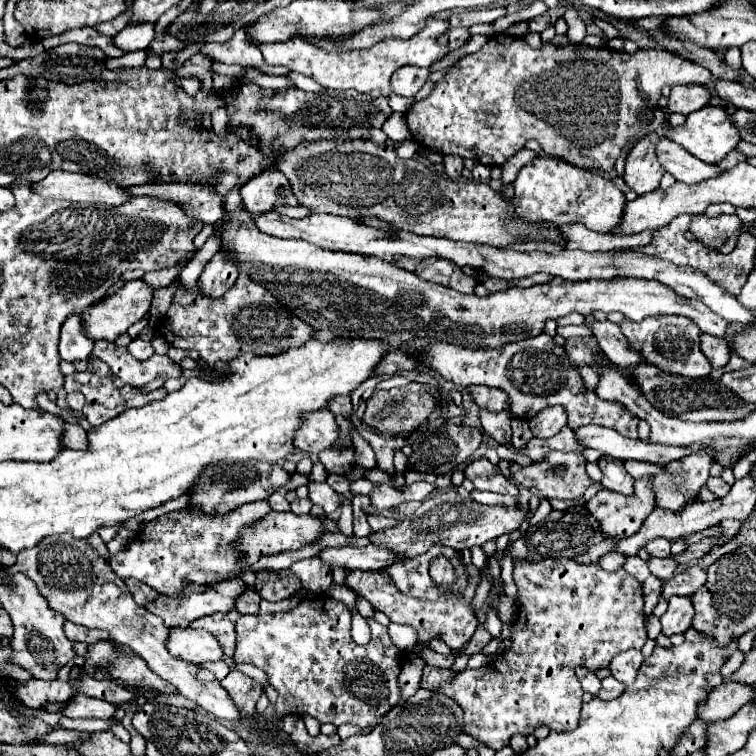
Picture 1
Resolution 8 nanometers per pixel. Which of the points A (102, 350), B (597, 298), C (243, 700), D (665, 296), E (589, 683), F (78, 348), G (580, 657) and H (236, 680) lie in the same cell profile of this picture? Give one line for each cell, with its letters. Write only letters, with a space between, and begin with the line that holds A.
A
B D
C H
E
F
G

